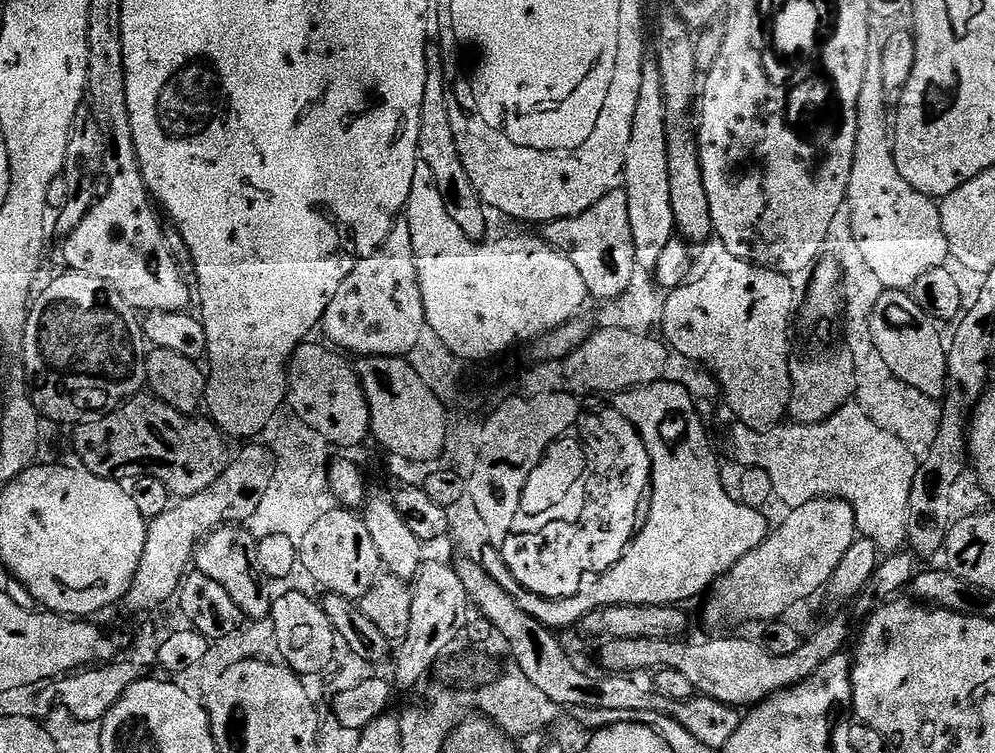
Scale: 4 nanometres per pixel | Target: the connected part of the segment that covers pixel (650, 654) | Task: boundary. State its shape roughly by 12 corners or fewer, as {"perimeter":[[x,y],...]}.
{"perimeter":[[846,614],[802,647],[751,637],[608,640],[607,673],[676,670],[735,708],[800,684],[845,651]]}

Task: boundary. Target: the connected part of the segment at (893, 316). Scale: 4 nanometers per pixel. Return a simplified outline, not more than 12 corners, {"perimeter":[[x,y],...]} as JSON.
{"perimeter":[[886,290],[874,342],[903,382],[949,387],[941,325],[911,294]]}

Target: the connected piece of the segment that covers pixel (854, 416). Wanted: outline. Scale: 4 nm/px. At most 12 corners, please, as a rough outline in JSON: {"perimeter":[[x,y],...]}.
{"perimeter":[[856,402],[816,424],[737,423],[732,456],[789,509],[856,510],[883,553],[909,543],[904,444]]}

